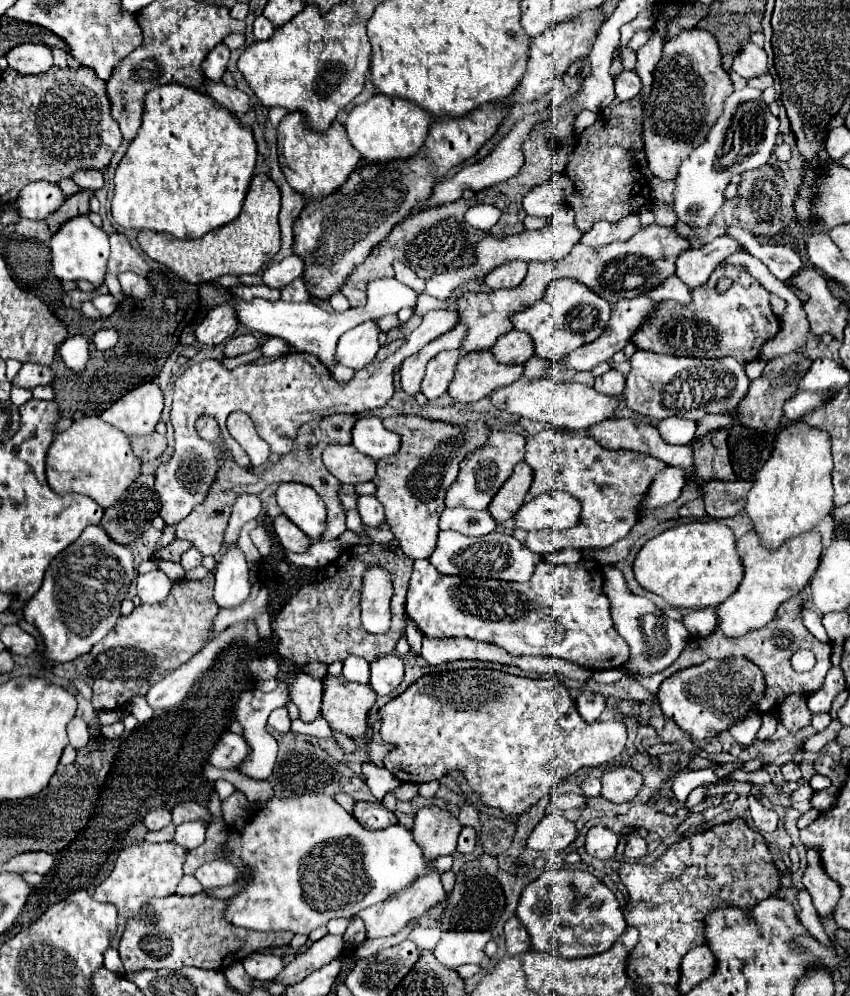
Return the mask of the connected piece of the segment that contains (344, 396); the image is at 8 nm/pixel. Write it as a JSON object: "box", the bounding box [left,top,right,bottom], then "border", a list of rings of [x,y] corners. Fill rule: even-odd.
{"box":[156,310,458,524],"border":[[[430,310],[428,314],[424,314],[422,324],[410,336],[382,346],[372,364],[356,370],[352,380],[348,382],[338,382],[316,356],[298,352],[280,356],[270,364],[244,364],[234,370],[222,368],[218,360],[202,360],[186,368],[174,382],[170,410],[170,422],[174,426],[176,438],[174,454],[170,462],[162,464],[156,470],[156,492],[160,494],[160,516],[164,518],[164,522],[178,524],[182,518],[186,518],[192,512],[194,504],[200,504],[200,500],[204,500],[208,484],[212,484],[212,476],[216,472],[216,454],[212,444],[204,444],[204,440],[196,436],[194,424],[200,416],[214,416],[218,420],[220,430],[226,438],[226,446],[232,452],[236,464],[248,468],[248,454],[226,428],[226,418],[232,412],[246,412],[252,418],[258,436],[270,444],[272,452],[284,454],[288,452],[288,448],[292,448],[298,428],[308,420],[326,418],[332,414],[358,414],[384,406],[394,394],[394,372],[400,368],[400,364],[408,356],[420,352],[428,342],[432,342],[432,338],[448,332],[456,322],[458,314],[454,312]]]}

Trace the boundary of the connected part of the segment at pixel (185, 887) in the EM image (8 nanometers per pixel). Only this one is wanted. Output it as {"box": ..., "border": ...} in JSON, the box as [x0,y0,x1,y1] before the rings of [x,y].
{"box":[176,876,202,896],"border":[[[182,876],[178,888],[176,888],[176,894],[180,896],[192,896],[192,894],[200,894],[202,892],[202,886],[198,884],[198,880],[194,876]]]}

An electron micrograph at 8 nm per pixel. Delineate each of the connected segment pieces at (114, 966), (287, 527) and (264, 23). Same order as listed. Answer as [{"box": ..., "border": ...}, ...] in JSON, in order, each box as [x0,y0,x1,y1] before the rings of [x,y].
[{"box":[104,948,125,975],"border":[[[108,948],[104,954],[104,967],[119,975],[124,975],[125,970],[120,960],[119,953],[114,948]]]},{"box":[274,514,310,554],"border":[[[284,514],[274,518],[274,530],[284,550],[300,554],[306,552],[306,548],[310,546],[308,536],[304,536],[304,532],[300,532],[300,528],[296,528],[296,524],[292,524]]]},{"box":[254,16,274,40],"border":[[[258,16],[254,20],[254,36],[256,36],[256,40],[268,40],[272,34],[274,34],[274,24],[268,18]]]}]

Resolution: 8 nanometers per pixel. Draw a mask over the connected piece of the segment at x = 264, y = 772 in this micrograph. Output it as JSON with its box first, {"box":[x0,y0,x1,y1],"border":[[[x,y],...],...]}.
{"box":[236,682,288,780],"border":[[[280,682],[278,690],[274,692],[260,692],[260,690],[252,690],[252,692],[242,692],[236,700],[236,720],[240,722],[240,726],[244,728],[242,736],[246,738],[248,746],[252,748],[250,754],[248,754],[248,760],[244,760],[238,768],[240,774],[252,778],[252,780],[268,780],[272,776],[272,770],[274,770],[274,762],[276,762],[276,754],[278,754],[278,744],[274,740],[274,736],[266,730],[266,720],[270,716],[270,712],[280,706],[286,706],[288,702],[288,690],[286,686]]]}

